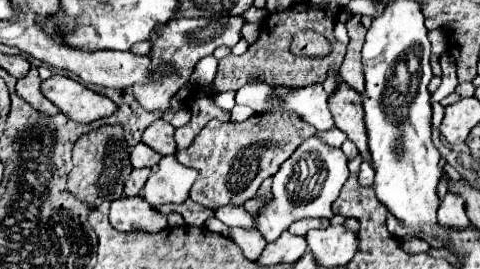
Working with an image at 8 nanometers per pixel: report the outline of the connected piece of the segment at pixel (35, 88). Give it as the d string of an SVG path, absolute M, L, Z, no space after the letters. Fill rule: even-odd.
M32 66L27 76L17 82L17 94L19 94L23 100L27 100L33 108L37 108L37 110L41 110L41 112L45 112L45 114L49 114L49 116L59 114L59 108L43 96L43 92L41 92L41 82L42 80L37 68Z

